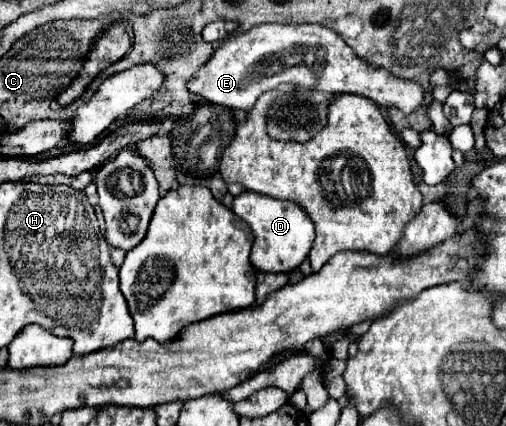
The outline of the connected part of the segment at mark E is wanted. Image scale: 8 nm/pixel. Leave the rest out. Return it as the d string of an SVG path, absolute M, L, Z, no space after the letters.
M260 24L244 34L226 38L212 60L196 70L186 88L190 94L198 94L212 104L250 112L264 92L276 90L280 84L290 84L296 88L296 94L284 96L268 108L266 132L274 140L308 142L316 136L328 120L332 96L356 94L370 98L380 108L398 108L404 114L424 106L428 100L420 84L400 80L384 68L372 68L334 30L322 24Z

